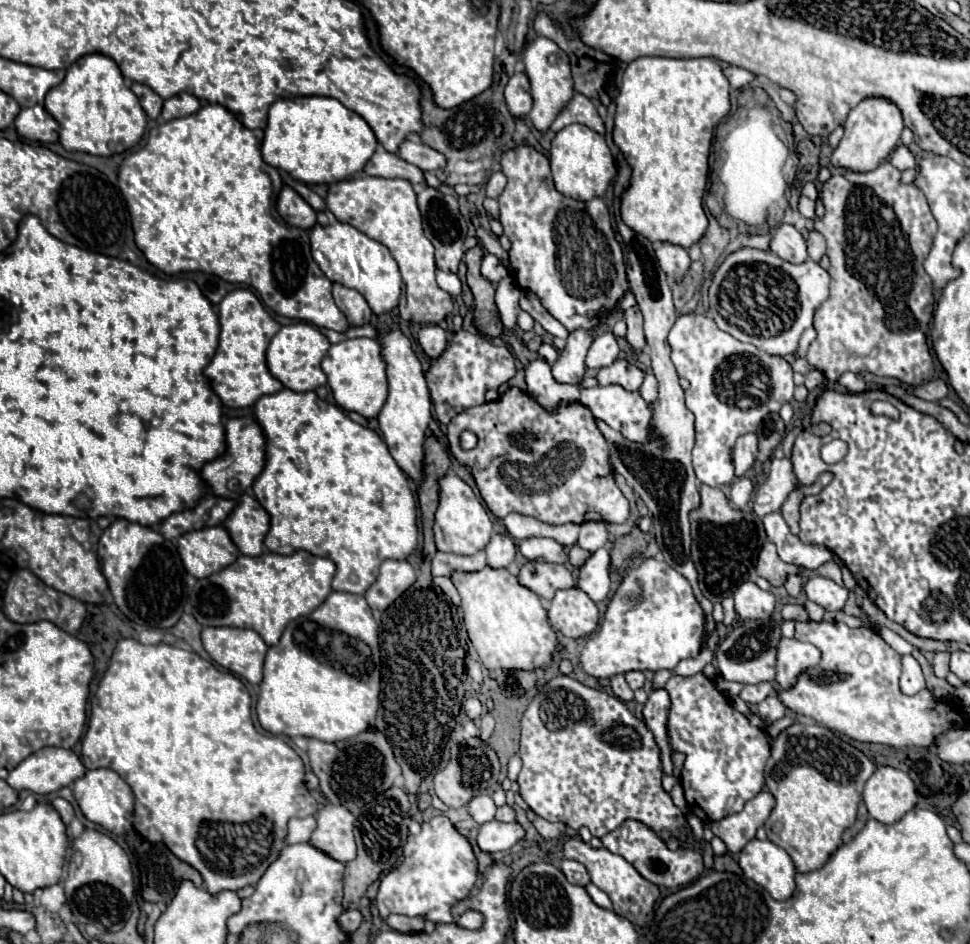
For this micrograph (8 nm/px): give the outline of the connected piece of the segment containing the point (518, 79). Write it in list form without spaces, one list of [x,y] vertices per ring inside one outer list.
[[[516,72],[508,84],[506,84],[506,104],[508,110],[518,118],[518,116],[526,116],[532,108],[532,94],[530,94],[530,82],[528,76],[524,72]]]

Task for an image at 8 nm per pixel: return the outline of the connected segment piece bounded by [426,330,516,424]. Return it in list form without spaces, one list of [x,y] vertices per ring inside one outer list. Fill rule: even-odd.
[[[458,330],[452,338],[452,344],[444,354],[432,362],[430,370],[426,372],[426,382],[434,400],[436,418],[442,424],[448,424],[456,414],[460,414],[464,408],[484,404],[486,390],[498,386],[506,380],[510,380],[516,372],[514,356],[506,346],[496,346],[488,338],[480,334],[472,334],[466,330]]]

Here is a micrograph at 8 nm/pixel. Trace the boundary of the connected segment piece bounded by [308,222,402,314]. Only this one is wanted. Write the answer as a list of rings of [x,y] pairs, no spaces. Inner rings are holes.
[[[342,222],[330,226],[316,224],[308,234],[312,244],[312,258],[330,282],[358,290],[374,314],[386,314],[398,306],[402,294],[402,276],[396,260],[384,244]]]

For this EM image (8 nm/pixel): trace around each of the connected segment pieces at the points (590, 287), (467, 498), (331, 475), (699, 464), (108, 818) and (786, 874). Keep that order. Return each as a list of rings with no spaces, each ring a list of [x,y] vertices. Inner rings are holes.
[[[528,146],[504,152],[502,172],[508,184],[498,196],[500,222],[504,234],[512,240],[510,270],[518,286],[536,292],[546,310],[568,332],[598,326],[596,314],[614,308],[628,292],[622,248],[612,232],[604,200],[580,202],[560,194],[554,186],[548,158]]]
[[[446,474],[440,480],[440,504],[436,510],[436,522],[434,522],[434,536],[436,546],[440,552],[452,552],[462,556],[472,556],[486,548],[490,536],[492,536],[492,520],[472,488],[460,480],[456,474]]]
[[[280,390],[276,394],[270,394],[270,396],[262,396],[256,406],[254,406],[254,412],[256,412],[256,418],[260,422],[260,426],[264,428],[264,434],[268,438],[268,446],[266,446],[266,466],[262,470],[262,474],[254,480],[254,496],[256,500],[264,506],[264,510],[270,514],[272,518],[272,524],[270,524],[270,532],[266,536],[266,548],[270,552],[276,552],[276,554],[294,554],[298,550],[306,550],[314,556],[322,556],[322,558],[330,558],[338,572],[332,580],[332,588],[336,592],[350,592],[350,594],[364,594],[372,582],[378,578],[378,568],[384,560],[406,560],[414,548],[418,546],[418,526],[416,526],[416,500],[412,496],[412,490],[408,486],[408,478],[404,476],[404,472],[398,468],[398,464],[394,462],[394,458],[390,456],[388,452],[388,446],[386,442],[372,430],[372,428],[366,428],[362,424],[356,424],[352,422],[346,412],[336,406],[336,404],[328,404],[326,400],[318,398],[316,392],[294,392],[294,390]]]
[[[682,314],[674,322],[668,342],[672,348],[672,362],[678,376],[690,382],[686,390],[686,406],[696,418],[696,444],[692,450],[692,464],[696,478],[708,486],[724,486],[734,480],[732,450],[738,436],[756,432],[758,424],[772,412],[778,412],[784,402],[792,400],[794,382],[792,366],[782,356],[772,356],[752,344],[744,344],[722,332],[710,316]],[[746,372],[756,372],[746,380]],[[762,372],[768,378],[764,388],[758,386]]]
[[[98,768],[98,770],[88,770],[84,778],[78,778],[74,782],[74,798],[82,810],[82,814],[106,828],[112,834],[124,834],[132,830],[132,820],[134,820],[134,794],[132,788],[114,772],[108,768]]]
[[[750,840],[744,846],[744,850],[740,852],[740,868],[744,870],[744,874],[750,880],[754,880],[758,886],[768,890],[774,900],[788,900],[796,888],[796,884],[794,884],[796,868],[794,868],[792,858],[788,856],[786,850],[782,850],[780,846],[776,846],[770,840]]]

